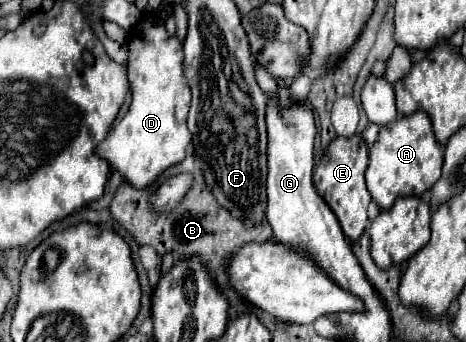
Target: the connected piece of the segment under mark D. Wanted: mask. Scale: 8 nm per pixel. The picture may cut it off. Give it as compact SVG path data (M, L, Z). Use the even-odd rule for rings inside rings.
M144 16L126 38L128 44L128 78L132 84L132 104L126 116L112 126L106 140L98 144L98 154L106 158L112 168L116 168L134 188L146 188L152 184L166 168L184 160L186 146L190 144L190 132L186 128L186 116L190 110L190 88L184 76L184 56L182 42L178 36L168 36L164 28L164 20L158 16Z

